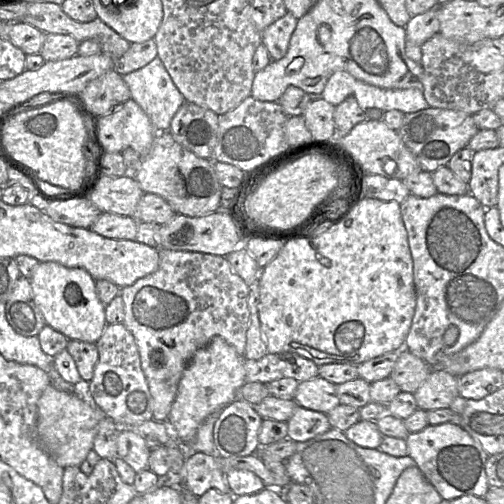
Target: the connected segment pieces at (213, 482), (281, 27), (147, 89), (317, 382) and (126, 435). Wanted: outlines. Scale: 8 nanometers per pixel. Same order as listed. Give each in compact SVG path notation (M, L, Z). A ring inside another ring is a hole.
M189 452L185 464L178 473L180 482L198 498L209 489L230 493L226 476L221 471L217 455Z
M287 12L261 33L261 42L267 48L271 60L280 60L287 53L297 20L290 12Z
M156 56L144 67L122 76L131 98L148 115L156 133L168 131L172 118L186 100L160 57Z
M320 376L299 382L294 400L305 409L325 414L340 405L336 385Z
M120 431L117 437L117 455L136 473L149 468L150 450L145 438L131 431Z

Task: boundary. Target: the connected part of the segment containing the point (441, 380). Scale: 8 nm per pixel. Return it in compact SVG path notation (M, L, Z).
M432 369L428 377L413 393L418 409L432 411L449 408L459 396L458 379L450 373Z

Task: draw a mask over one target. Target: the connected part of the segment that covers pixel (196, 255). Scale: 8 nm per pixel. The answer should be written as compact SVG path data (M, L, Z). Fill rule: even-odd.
M159 248L158 269L131 286L120 289L124 302L123 325L133 335L137 345L141 369L146 377L153 400L153 418L167 420L175 400L183 371L197 350L206 346L215 336L222 337L236 352L244 357L246 332L249 325L249 287L231 268L223 256L200 252L173 251Z

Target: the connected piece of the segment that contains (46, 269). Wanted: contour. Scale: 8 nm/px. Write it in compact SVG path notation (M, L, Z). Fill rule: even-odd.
M40 262L29 279L33 302L44 316L45 322L68 340L96 343L107 325L105 305L95 290L95 280L82 268L67 268L57 262Z

